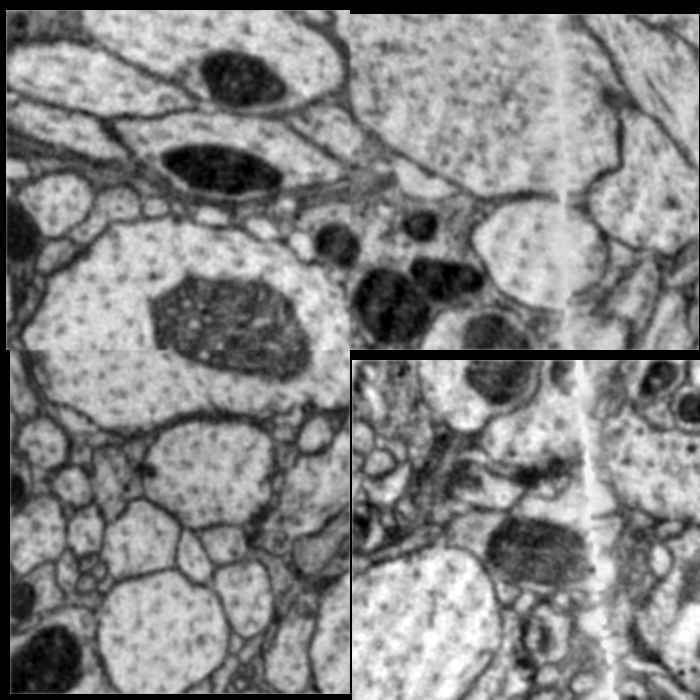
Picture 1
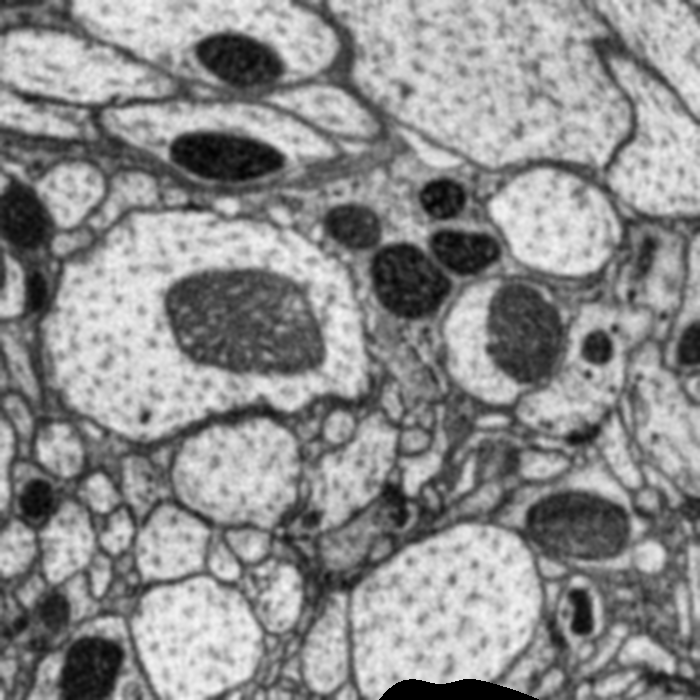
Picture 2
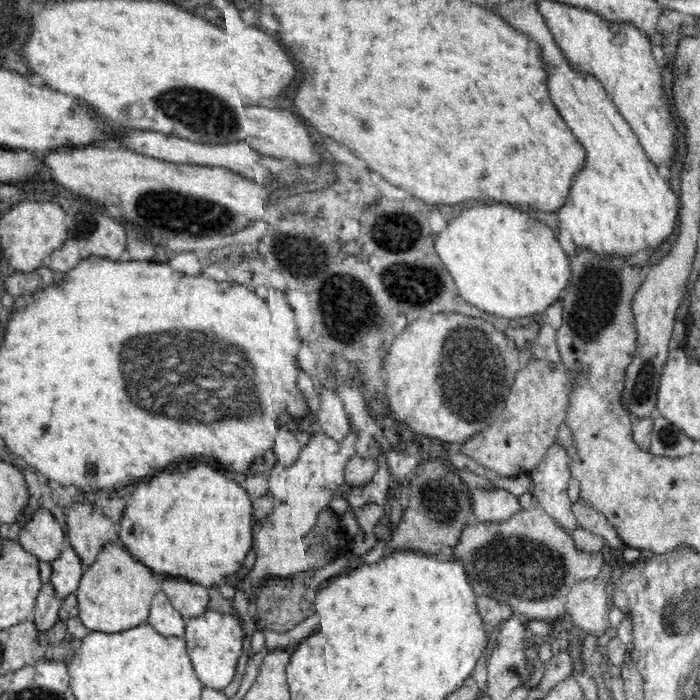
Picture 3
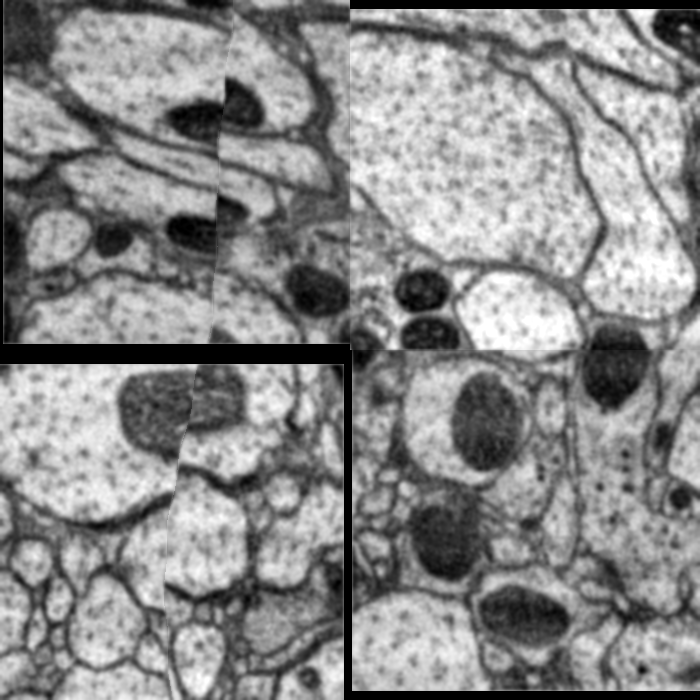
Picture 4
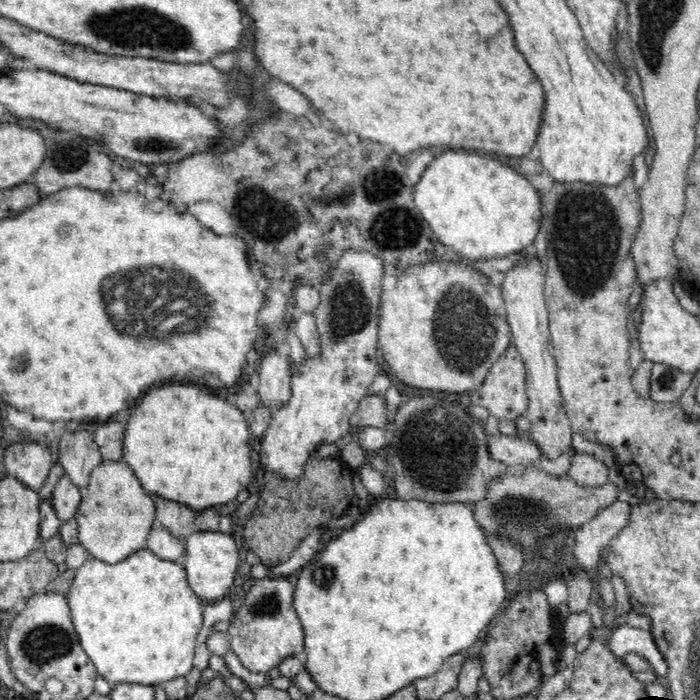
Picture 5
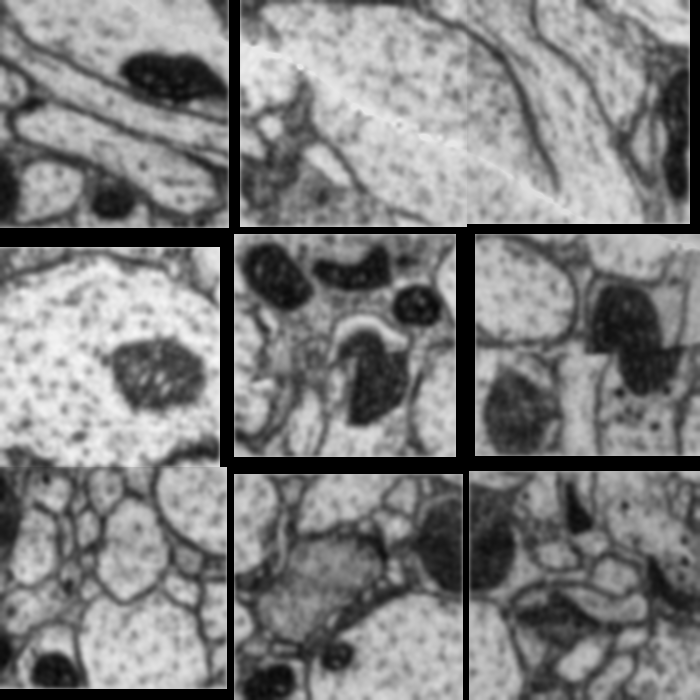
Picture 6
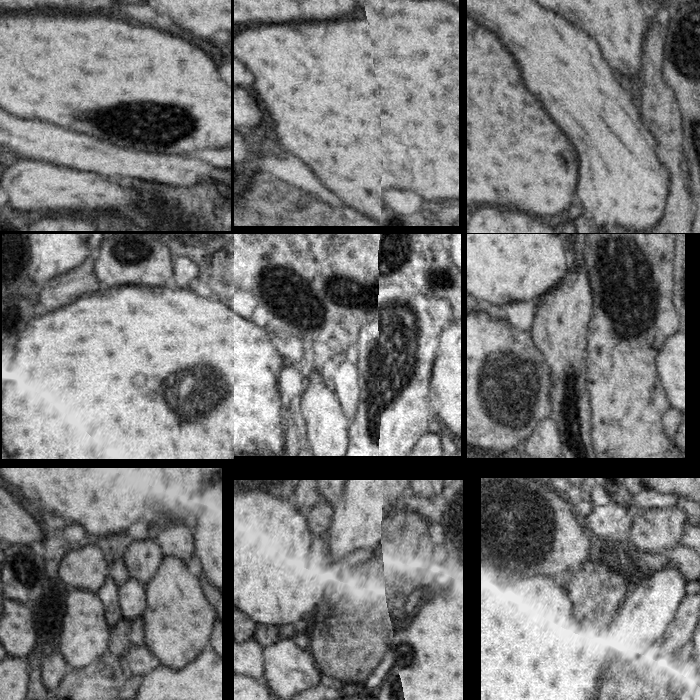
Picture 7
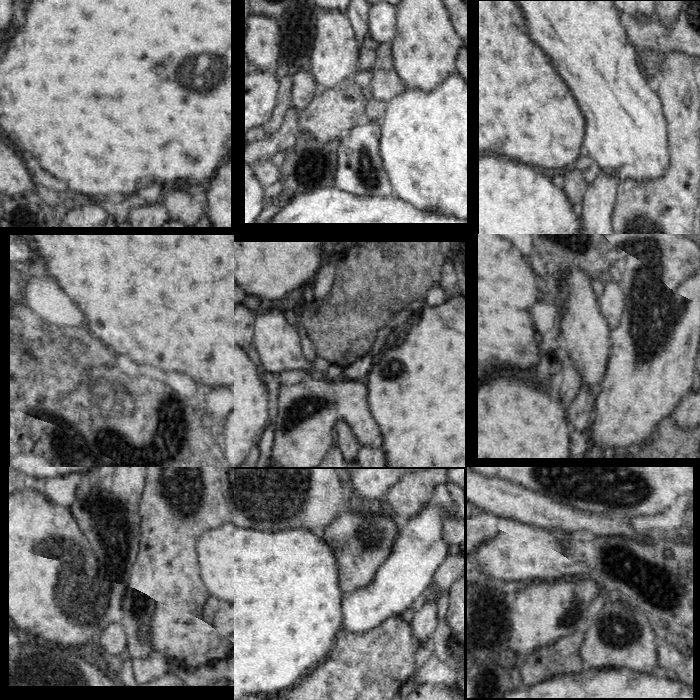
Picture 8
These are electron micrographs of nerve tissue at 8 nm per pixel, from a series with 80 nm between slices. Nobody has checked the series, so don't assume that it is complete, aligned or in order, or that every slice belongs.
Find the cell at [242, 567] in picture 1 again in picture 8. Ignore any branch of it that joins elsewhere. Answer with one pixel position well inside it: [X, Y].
[276, 341]

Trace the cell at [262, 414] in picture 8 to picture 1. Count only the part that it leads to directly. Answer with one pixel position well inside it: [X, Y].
[159, 635]

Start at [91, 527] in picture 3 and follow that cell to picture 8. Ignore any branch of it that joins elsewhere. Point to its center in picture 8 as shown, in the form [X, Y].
[148, 221]

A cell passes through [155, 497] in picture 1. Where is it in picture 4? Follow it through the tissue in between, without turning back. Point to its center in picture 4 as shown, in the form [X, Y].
[185, 532]

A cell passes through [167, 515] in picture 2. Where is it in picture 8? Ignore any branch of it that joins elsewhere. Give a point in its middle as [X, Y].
[424, 52]

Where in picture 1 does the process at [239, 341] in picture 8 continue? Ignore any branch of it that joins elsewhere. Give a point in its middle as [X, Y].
[193, 560]

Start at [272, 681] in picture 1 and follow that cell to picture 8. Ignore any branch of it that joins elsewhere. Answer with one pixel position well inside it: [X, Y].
[308, 413]

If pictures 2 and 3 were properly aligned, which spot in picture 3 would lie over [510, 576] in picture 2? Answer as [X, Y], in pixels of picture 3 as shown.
[440, 614]

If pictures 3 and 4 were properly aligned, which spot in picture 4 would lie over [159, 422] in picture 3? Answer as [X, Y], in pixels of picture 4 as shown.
[155, 462]

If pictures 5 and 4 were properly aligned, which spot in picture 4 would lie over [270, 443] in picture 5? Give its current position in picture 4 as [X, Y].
[277, 538]

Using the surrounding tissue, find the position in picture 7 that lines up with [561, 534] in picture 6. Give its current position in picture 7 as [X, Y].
[596, 501]

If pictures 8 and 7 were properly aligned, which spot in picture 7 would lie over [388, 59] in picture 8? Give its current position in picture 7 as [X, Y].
[147, 632]

